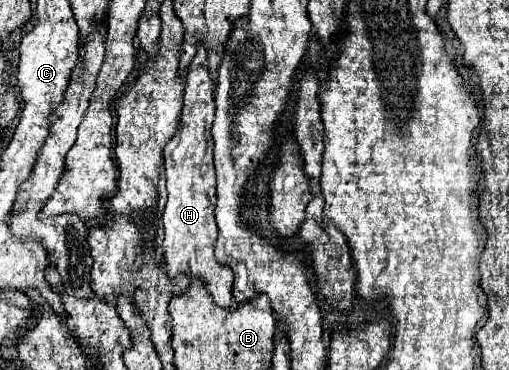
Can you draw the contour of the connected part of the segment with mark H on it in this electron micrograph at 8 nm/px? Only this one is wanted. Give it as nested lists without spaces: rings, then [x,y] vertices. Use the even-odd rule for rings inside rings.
[[[200,45],[196,57],[186,71],[184,109],[174,137],[164,147],[166,191],[168,201],[162,213],[164,225],[164,269],[168,277],[184,273],[192,279],[202,279],[214,303],[228,309],[232,303],[232,271],[222,267],[214,257],[218,227],[214,219],[216,207],[216,175],[212,161],[212,121],[214,121],[214,83],[208,75],[206,49]]]

